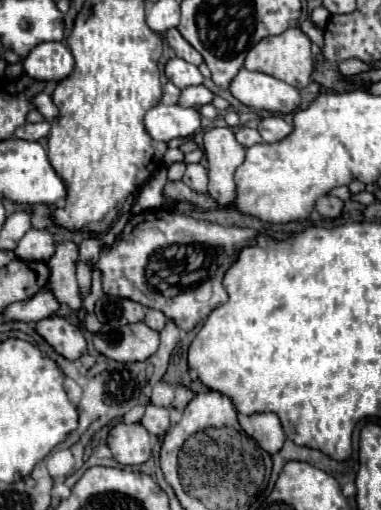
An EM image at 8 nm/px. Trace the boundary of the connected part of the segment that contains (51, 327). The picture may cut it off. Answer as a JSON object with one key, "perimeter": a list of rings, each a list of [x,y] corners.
{"perimeter":[[[46,317],[34,325],[36,333],[54,347],[54,351],[70,361],[78,359],[86,351],[86,341],[76,325],[66,321],[64,317]]]}

